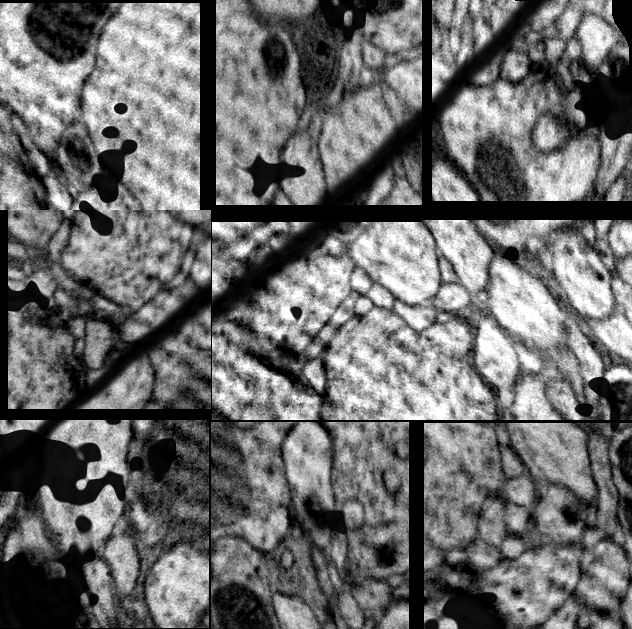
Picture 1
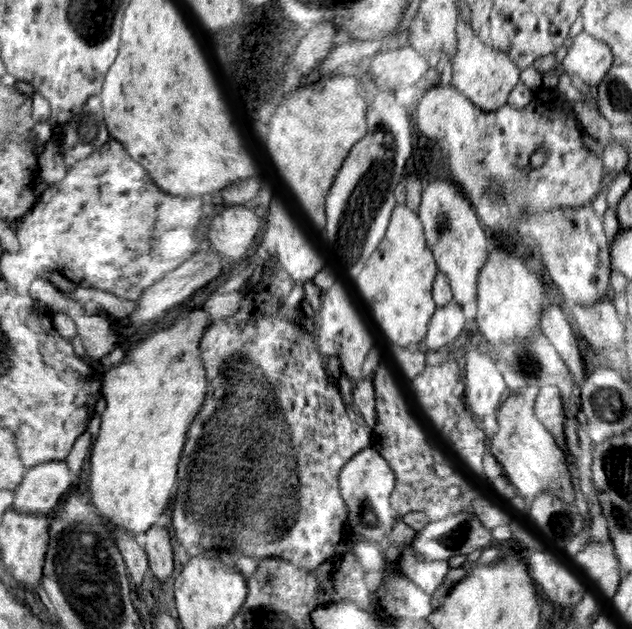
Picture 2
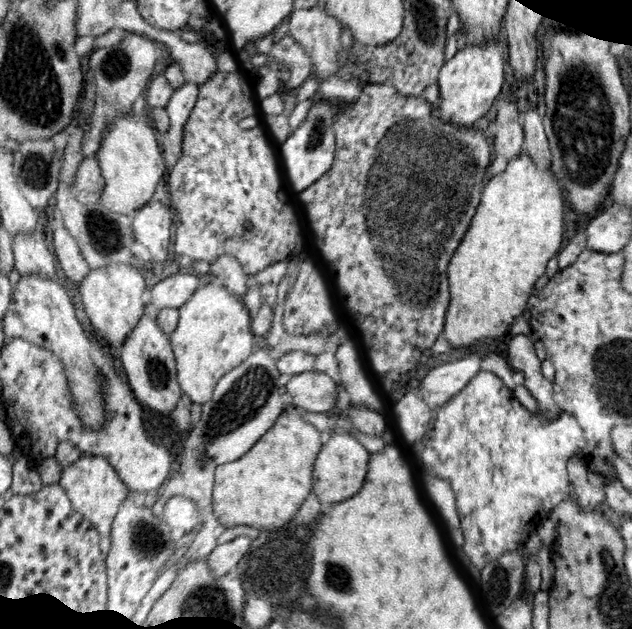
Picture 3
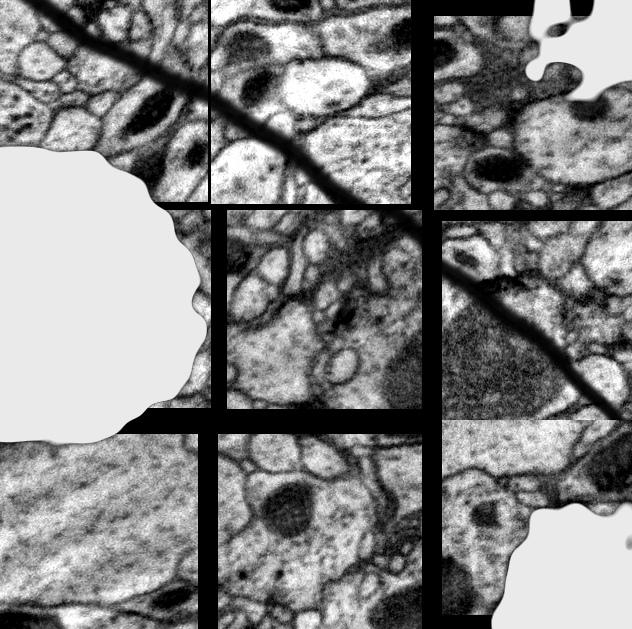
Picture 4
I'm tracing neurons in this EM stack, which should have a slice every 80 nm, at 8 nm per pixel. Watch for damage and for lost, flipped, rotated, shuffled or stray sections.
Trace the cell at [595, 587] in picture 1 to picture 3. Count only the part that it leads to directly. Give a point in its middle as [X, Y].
[100, 7]

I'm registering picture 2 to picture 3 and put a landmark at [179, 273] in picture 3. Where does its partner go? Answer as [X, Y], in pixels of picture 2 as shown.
[448, 343]

